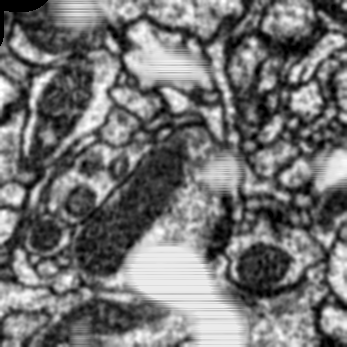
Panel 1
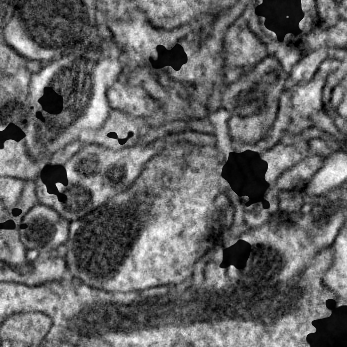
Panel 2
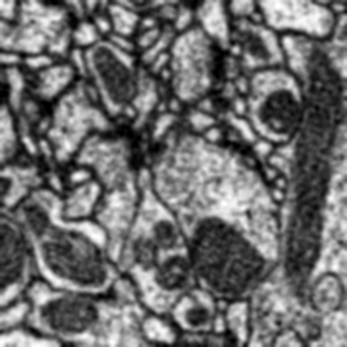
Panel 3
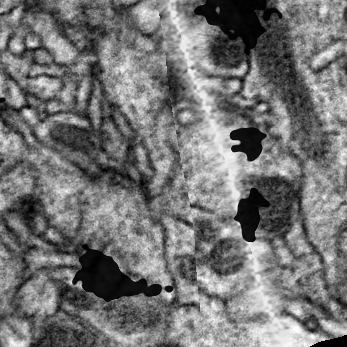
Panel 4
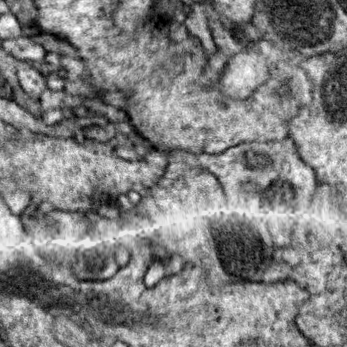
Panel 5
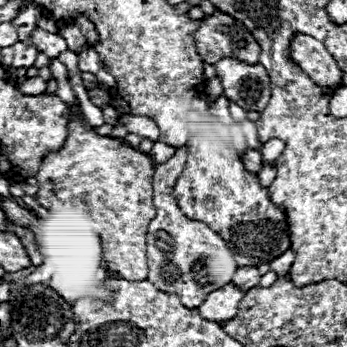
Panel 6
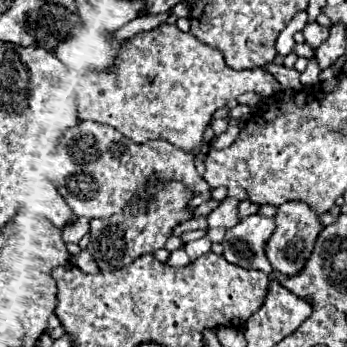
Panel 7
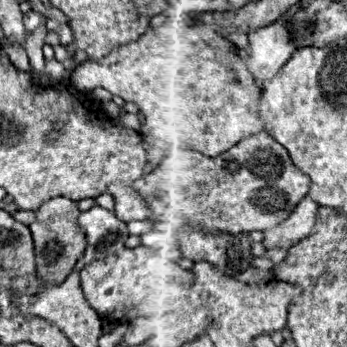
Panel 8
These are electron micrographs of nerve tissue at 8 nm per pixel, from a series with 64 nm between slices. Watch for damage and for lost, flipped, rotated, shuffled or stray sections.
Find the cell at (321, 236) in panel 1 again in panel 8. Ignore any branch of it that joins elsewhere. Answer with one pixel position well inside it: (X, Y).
(59, 244)

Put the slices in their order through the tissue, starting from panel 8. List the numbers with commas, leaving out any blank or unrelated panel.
8, 7, 6, 5, 4, 3, 2, 1

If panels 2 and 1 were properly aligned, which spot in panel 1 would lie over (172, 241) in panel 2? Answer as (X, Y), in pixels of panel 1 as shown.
(173, 238)

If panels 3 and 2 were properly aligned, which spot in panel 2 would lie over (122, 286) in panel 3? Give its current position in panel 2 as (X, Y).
(52, 150)

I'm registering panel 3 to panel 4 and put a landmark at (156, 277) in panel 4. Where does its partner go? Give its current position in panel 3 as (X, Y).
(110, 235)

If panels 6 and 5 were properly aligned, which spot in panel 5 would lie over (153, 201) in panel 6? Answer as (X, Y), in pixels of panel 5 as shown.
(205, 152)

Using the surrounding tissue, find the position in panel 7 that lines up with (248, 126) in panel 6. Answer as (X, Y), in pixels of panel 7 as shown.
(208, 244)

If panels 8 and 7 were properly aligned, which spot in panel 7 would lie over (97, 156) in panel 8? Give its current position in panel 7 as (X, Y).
(256, 161)

